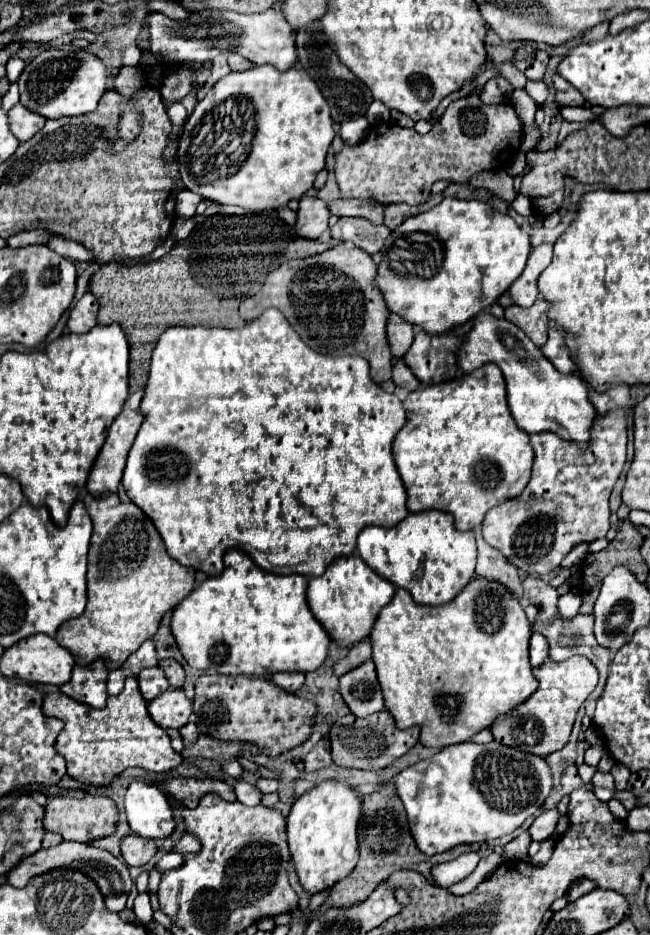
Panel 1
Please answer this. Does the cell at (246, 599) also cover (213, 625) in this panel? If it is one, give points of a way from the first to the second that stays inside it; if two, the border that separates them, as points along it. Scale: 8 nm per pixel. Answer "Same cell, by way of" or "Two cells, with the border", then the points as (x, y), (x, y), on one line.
Same cell, by way of (215, 622)

